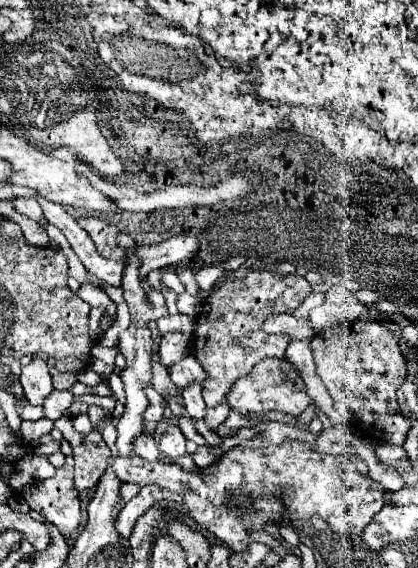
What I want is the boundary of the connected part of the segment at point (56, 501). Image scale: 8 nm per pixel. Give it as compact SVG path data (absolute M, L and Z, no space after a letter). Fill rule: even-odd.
M73 455L65 459L65 465L53 477L35 485L35 489L27 489L23 499L33 511L55 523L65 537L73 533L81 521L81 501L73 487Z

